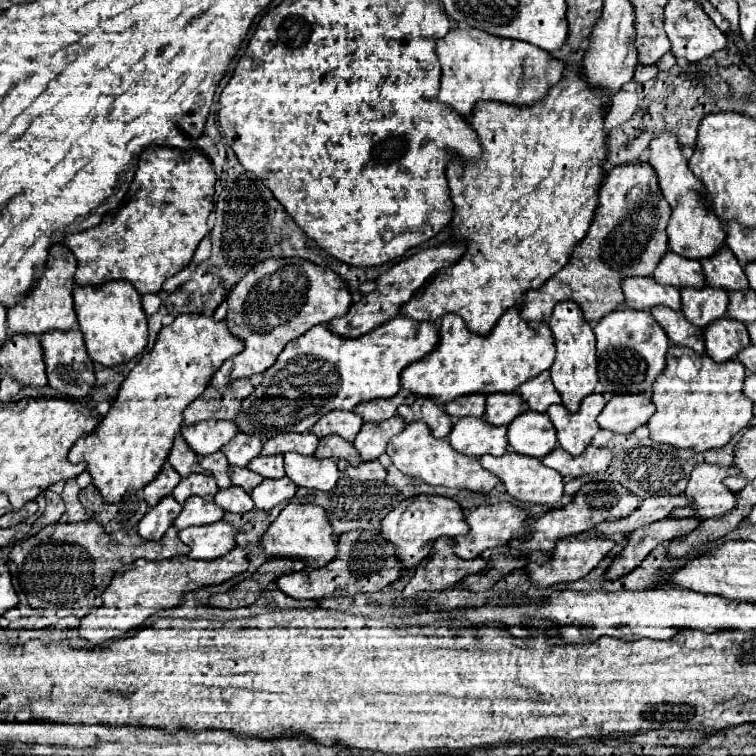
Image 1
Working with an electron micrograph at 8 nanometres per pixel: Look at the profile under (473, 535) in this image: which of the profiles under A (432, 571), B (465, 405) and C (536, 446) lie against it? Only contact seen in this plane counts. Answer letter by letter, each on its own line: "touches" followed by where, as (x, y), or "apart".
A: touches (462, 558)
B: apart
C: apart

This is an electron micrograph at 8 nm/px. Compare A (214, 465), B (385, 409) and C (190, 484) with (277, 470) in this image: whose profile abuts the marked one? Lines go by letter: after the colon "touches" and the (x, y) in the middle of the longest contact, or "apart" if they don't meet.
A: apart
B: apart
C: apart

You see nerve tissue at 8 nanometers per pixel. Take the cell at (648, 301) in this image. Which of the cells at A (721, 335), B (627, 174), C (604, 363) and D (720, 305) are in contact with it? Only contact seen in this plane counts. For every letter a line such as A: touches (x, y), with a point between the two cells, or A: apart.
A: apart
B: touches (626, 278)
C: touches (636, 309)
D: touches (680, 299)

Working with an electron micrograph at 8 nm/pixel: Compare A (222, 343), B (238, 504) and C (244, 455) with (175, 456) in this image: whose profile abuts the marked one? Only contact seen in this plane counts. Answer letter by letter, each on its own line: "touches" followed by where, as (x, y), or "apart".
A: touches (171, 446)
B: apart
C: apart

